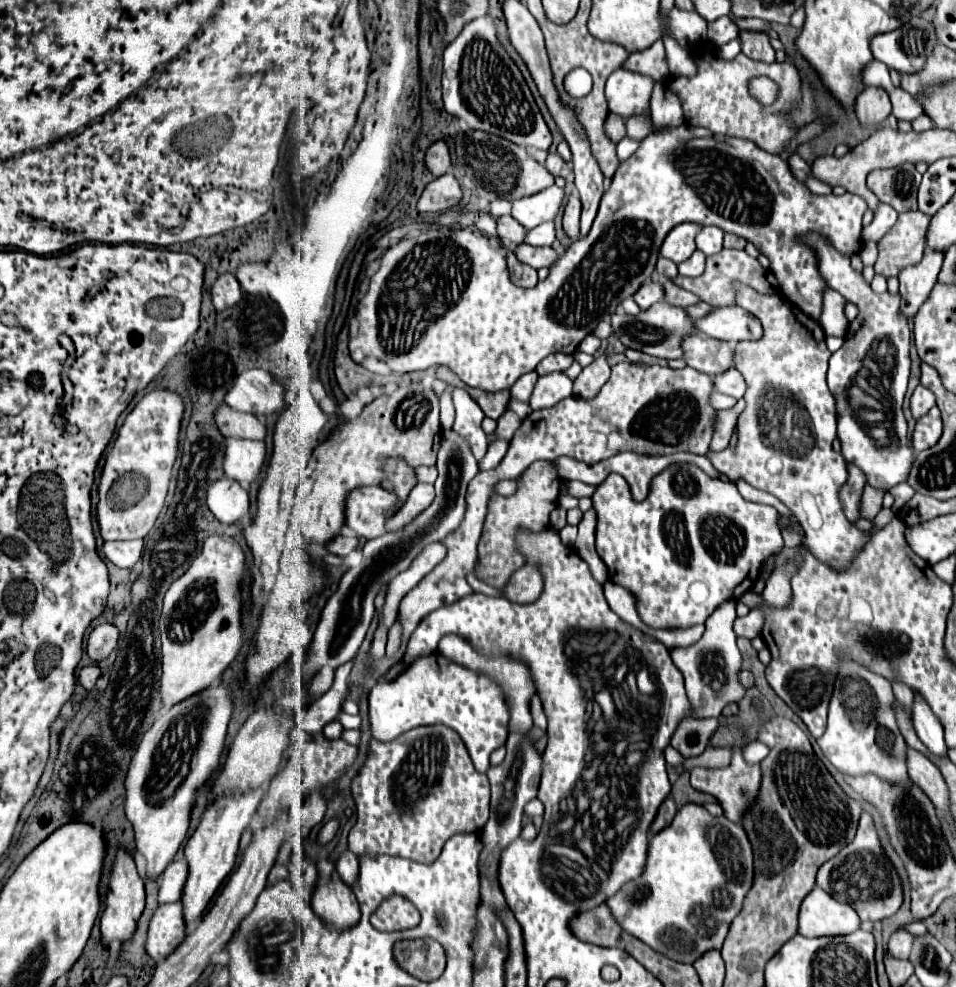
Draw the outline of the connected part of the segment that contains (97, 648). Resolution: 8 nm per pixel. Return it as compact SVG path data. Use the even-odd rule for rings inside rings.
M104 623L104 625L98 625L90 637L88 637L88 657L96 663L104 661L118 645L118 637L120 637L120 631L116 629L116 625L112 623Z

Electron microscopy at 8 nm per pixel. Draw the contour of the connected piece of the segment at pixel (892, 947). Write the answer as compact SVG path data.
M898 929L896 933L892 933L890 943L888 943L888 951L898 957L898 959L908 959L910 951L912 951L912 941L916 939L916 935L908 933L906 929Z

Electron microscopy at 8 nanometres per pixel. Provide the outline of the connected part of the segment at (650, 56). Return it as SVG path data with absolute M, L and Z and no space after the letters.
M658 39L658 41L656 41L650 49L646 49L646 51L630 53L628 63L624 63L622 67L624 67L624 69L630 69L630 71L640 71L640 73L650 75L650 77L656 77L656 79L666 79L666 77L668 77L668 67L666 67L664 49L660 47L660 41L662 41L662 39Z

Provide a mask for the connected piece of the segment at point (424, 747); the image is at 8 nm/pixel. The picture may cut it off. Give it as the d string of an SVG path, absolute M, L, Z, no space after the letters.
M444 725L412 729L392 743L372 741L368 761L352 781L352 795L358 809L358 821L348 835L348 847L356 857L390 855L432 863L452 835L480 831L488 821L490 809L488 777L474 769L464 741L460 741L454 729Z

